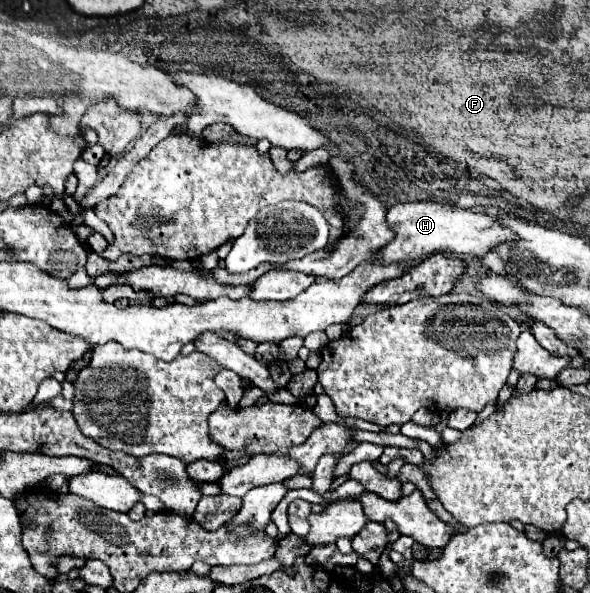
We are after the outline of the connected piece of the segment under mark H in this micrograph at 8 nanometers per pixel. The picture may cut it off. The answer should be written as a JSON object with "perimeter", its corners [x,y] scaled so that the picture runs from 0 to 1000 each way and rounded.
{"perimeter":[[[703,339],[703,342],[673,342],[656,359],[656,376],[669,386],[669,403],[663,406],[663,423],[646,423],[636,444],[697,444],[707,437],[720,437],[734,427],[754,430],[825,430],[849,410],[880,406],[866,386],[853,383],[842,366],[832,366],[822,356],[788,352],[775,342],[731,342],[731,339]]]}

